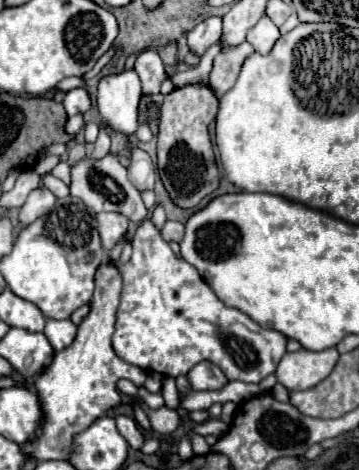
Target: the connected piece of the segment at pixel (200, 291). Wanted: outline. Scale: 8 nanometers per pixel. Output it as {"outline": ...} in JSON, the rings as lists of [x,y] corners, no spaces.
{"outline":[[[153,220],[141,222],[133,236],[133,254],[129,262],[123,264],[119,270],[123,276],[123,292],[113,332],[113,350],[127,364],[139,366],[149,372],[157,372],[161,376],[177,378],[191,372],[195,364],[207,360],[219,366],[229,380],[241,380],[251,384],[259,384],[275,372],[281,356],[285,354],[287,338],[277,330],[261,328],[257,322],[253,322],[237,308],[227,308],[207,286],[207,282],[199,276],[199,272],[189,262],[175,256],[175,252],[163,240],[161,230],[153,224]]]}

